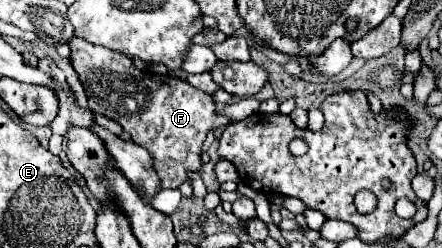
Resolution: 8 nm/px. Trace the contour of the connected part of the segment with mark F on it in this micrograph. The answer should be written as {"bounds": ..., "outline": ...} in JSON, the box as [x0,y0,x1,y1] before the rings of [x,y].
{"bounds":[71,37,231,189],"outline":[[[73,37],[71,63],[75,65],[89,97],[89,109],[121,123],[131,139],[145,147],[153,157],[161,189],[177,189],[189,181],[189,171],[201,169],[201,145],[211,129],[226,127],[231,121],[215,114],[213,95],[191,87],[173,75],[155,75],[135,67],[135,63],[117,51],[85,43]]]}

